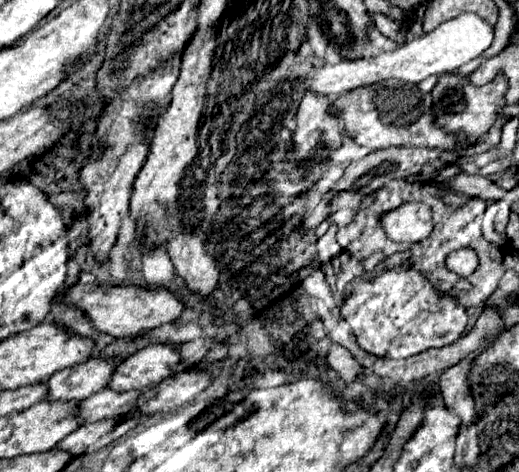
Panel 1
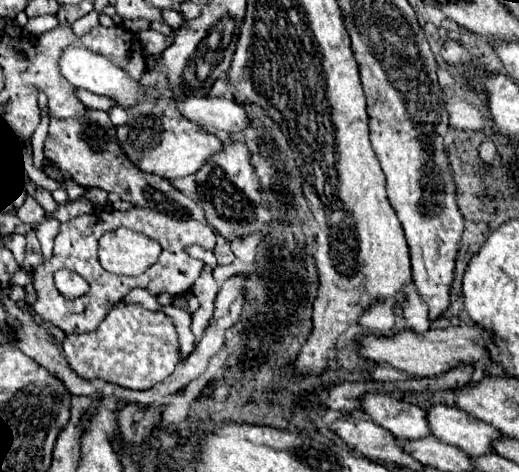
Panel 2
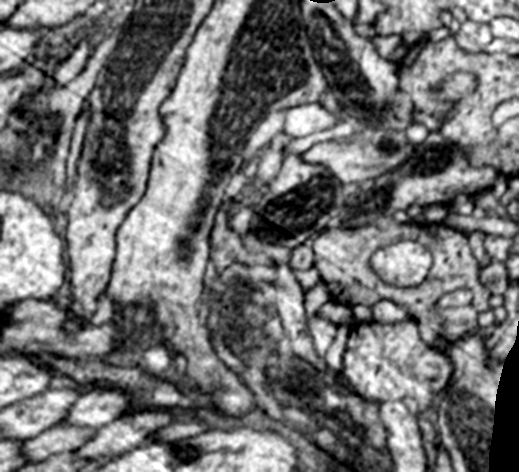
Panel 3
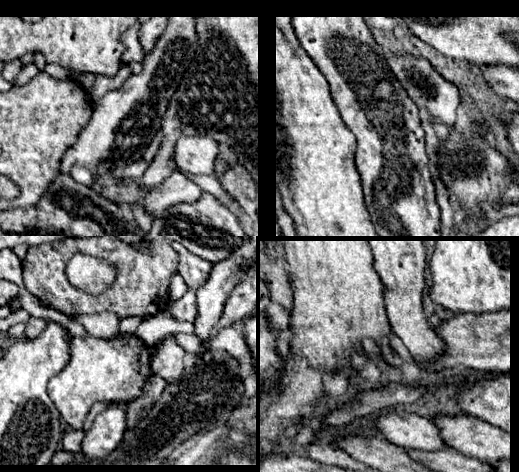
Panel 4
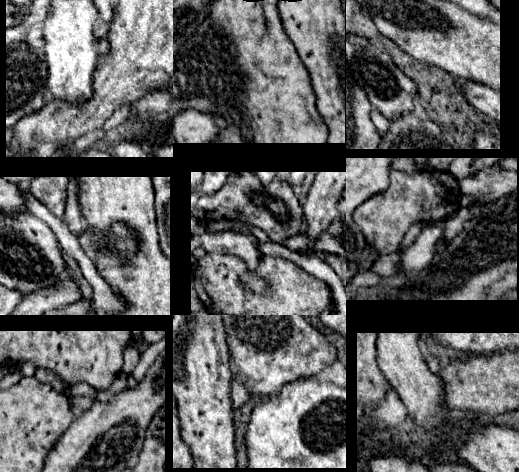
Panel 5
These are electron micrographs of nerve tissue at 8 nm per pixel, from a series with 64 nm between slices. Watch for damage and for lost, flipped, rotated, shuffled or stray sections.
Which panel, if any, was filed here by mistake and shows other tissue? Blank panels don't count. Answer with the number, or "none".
none

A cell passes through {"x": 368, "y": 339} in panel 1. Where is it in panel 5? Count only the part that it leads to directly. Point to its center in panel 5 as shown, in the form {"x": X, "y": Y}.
{"x": 430, "y": 196}

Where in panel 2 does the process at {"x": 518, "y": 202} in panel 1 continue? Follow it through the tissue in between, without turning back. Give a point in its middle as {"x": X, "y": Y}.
{"x": 2, "y": 267}

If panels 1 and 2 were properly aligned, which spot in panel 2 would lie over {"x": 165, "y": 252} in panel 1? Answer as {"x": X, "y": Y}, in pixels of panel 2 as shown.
{"x": 368, "y": 292}

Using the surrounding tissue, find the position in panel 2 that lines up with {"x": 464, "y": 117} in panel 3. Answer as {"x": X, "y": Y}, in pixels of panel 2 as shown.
{"x": 77, "y": 100}

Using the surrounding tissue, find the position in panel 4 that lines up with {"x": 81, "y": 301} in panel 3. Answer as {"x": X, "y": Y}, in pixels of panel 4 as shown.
{"x": 409, "y": 318}

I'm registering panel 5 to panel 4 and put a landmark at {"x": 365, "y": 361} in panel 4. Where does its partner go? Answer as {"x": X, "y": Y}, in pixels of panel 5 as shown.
{"x": 172, "y": 60}

